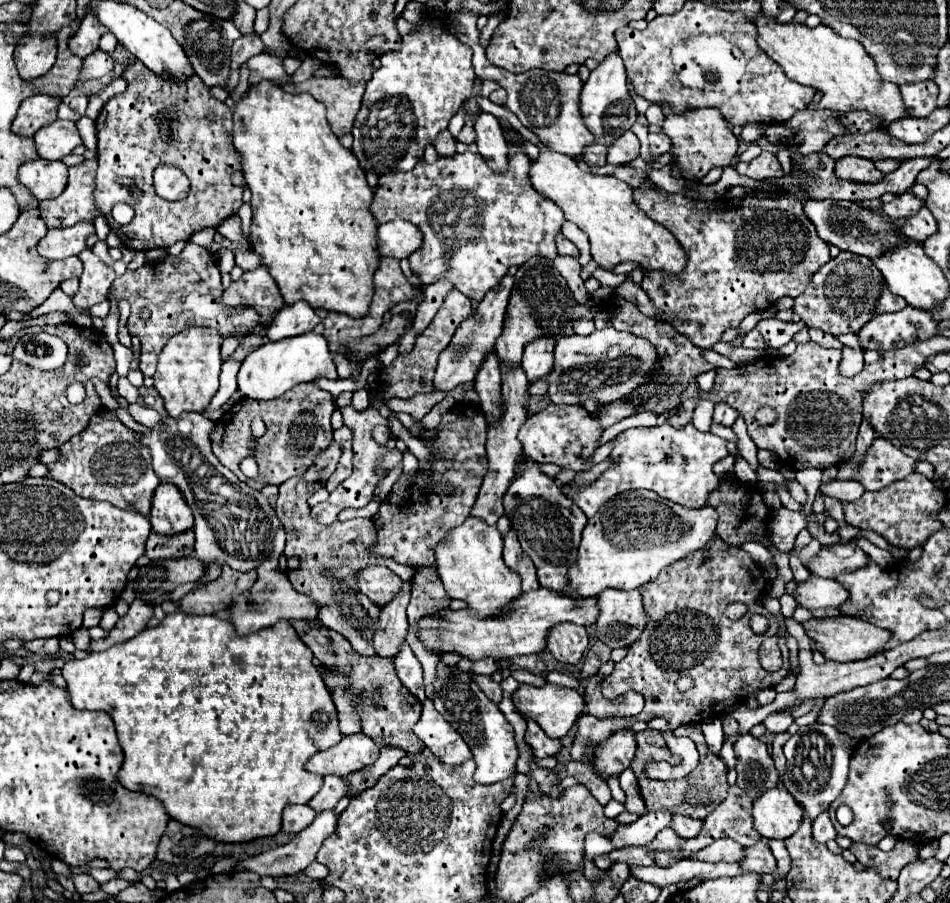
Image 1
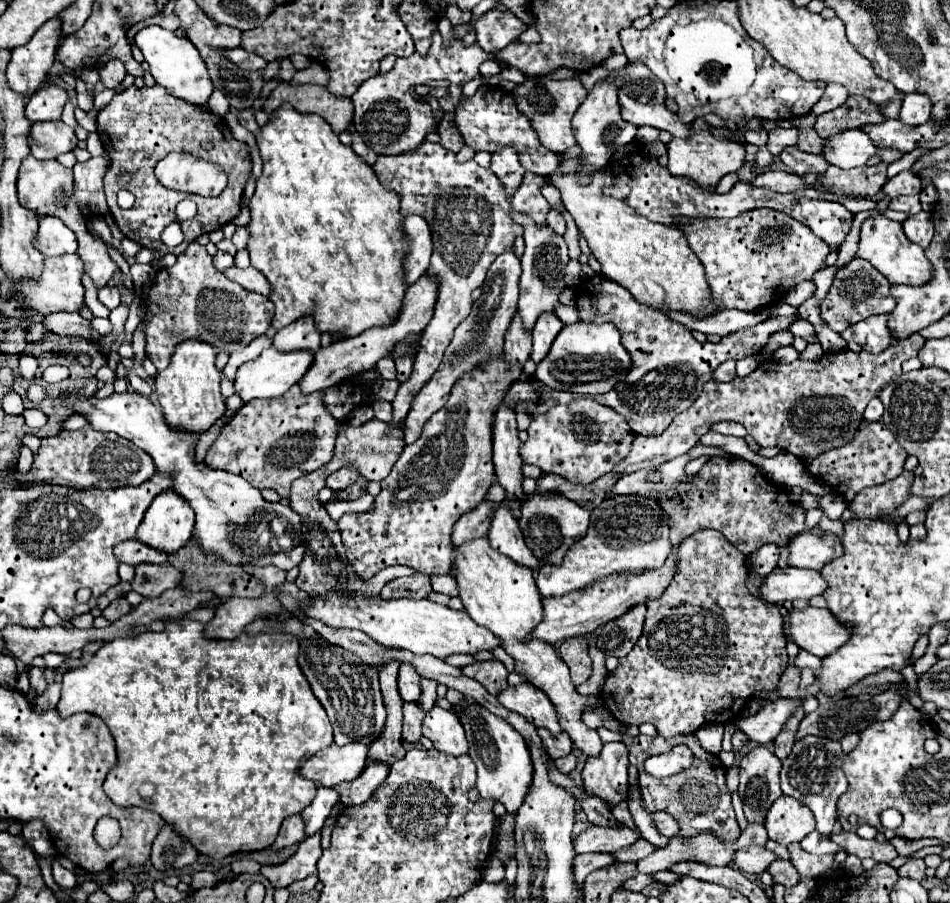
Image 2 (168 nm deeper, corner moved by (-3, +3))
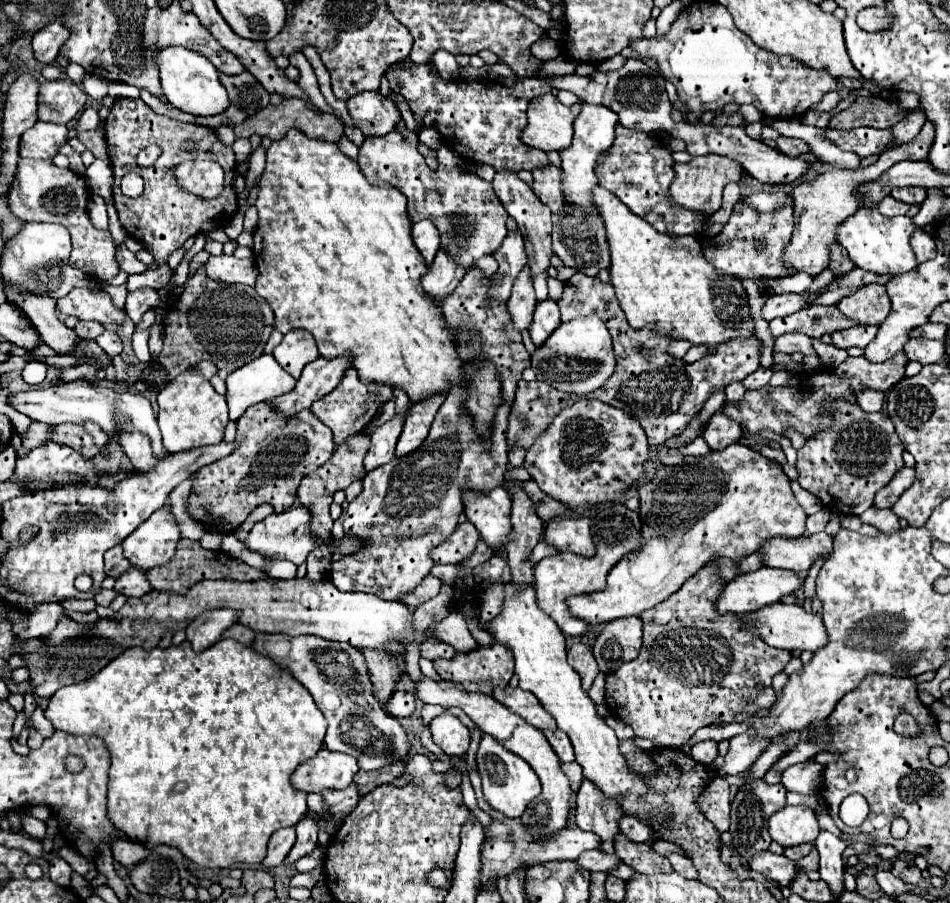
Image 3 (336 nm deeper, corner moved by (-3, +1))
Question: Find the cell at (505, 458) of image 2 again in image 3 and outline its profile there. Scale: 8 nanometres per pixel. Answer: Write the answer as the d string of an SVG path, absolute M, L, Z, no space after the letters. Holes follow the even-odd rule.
M508 481L506 489L512 495L512 515L510 515L510 519L512 519L512 535L510 535L510 539L506 543L508 565L510 565L510 571L512 571L510 581L512 583L534 583L534 565L530 563L530 553L536 547L536 543L540 541L540 537L542 537L542 521L536 515L528 495L522 491L522 483Z

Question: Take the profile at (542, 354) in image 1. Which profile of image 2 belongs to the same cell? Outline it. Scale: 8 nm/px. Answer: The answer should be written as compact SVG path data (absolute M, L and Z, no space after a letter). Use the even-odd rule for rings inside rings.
M544 313L540 315L536 327L532 329L532 361L540 363L542 357L548 355L548 349L552 347L552 341L556 339L556 335L560 333L560 329L564 327L564 323L554 315L554 313Z

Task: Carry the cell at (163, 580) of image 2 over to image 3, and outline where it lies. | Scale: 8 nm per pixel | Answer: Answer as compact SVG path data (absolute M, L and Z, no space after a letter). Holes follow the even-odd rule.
M128 569L124 571L116 583L114 583L114 591L124 595L124 597L142 597L146 595L148 591L152 591L148 579L146 579L146 573L140 571L140 569Z

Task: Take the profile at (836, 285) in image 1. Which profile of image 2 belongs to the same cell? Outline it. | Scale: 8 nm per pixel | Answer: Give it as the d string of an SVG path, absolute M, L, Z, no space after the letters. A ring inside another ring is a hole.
M854 257L848 265L836 271L828 295L820 301L820 317L830 329L834 329L836 333L842 333L844 329L856 325L858 321L870 315L890 313L894 307L896 307L896 299L890 295L888 279L878 269L874 269L868 261Z

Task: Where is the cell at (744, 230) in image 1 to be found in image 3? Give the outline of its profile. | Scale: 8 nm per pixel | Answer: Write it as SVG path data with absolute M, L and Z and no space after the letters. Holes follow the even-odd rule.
M737 202L730 216L730 221L724 225L722 233L714 239L704 239L704 257L720 271L734 275L738 281L752 279L758 287L766 287L758 277L786 277L794 269L786 269L780 263L782 249L788 245L792 235L792 207L782 207L780 211L772 213L760 213L754 207L748 207L748 203ZM754 239L762 239L766 245L764 249L754 247Z

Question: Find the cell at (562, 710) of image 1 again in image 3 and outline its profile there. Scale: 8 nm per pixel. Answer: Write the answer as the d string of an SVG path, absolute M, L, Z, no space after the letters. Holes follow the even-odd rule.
M496 687L496 691L492 691L492 697L496 697L502 705L506 705L512 713L526 719L532 727L536 727L540 731L556 729L556 721L550 717L550 713L544 711L544 707L536 699L536 695L532 695L520 687L516 687L516 689Z

